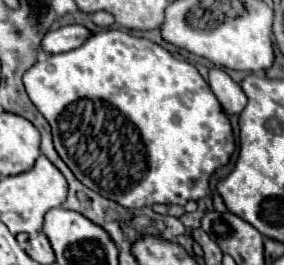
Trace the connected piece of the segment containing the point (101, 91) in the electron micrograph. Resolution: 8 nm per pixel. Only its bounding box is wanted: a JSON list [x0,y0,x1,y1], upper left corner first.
[24,30,236,208]

